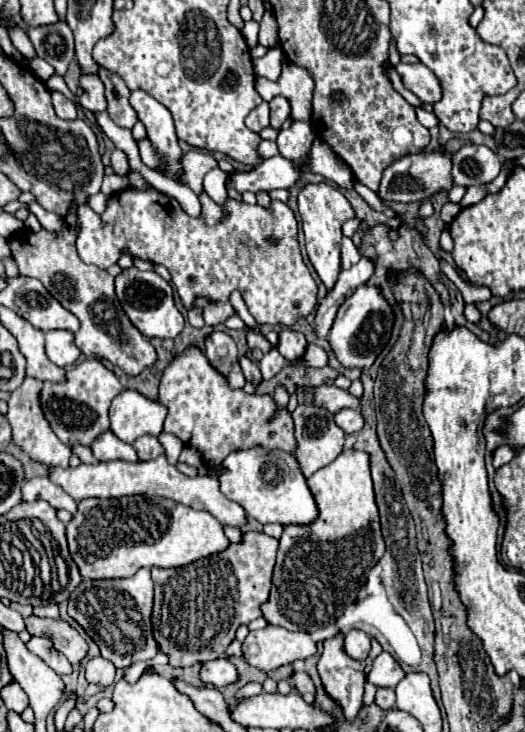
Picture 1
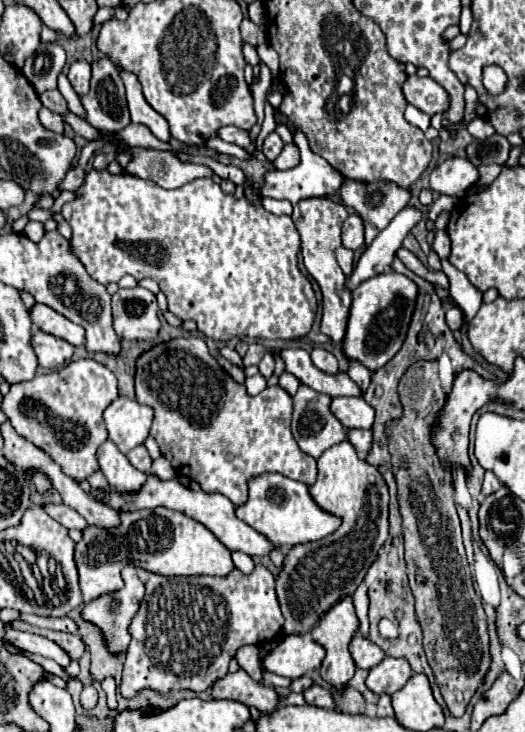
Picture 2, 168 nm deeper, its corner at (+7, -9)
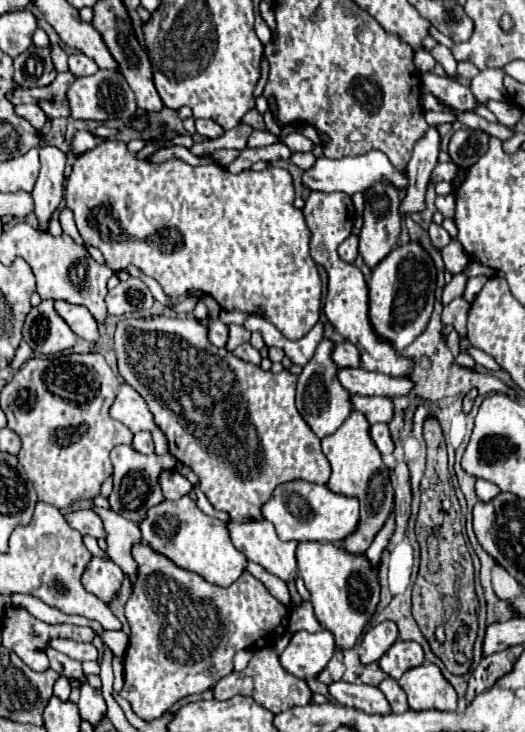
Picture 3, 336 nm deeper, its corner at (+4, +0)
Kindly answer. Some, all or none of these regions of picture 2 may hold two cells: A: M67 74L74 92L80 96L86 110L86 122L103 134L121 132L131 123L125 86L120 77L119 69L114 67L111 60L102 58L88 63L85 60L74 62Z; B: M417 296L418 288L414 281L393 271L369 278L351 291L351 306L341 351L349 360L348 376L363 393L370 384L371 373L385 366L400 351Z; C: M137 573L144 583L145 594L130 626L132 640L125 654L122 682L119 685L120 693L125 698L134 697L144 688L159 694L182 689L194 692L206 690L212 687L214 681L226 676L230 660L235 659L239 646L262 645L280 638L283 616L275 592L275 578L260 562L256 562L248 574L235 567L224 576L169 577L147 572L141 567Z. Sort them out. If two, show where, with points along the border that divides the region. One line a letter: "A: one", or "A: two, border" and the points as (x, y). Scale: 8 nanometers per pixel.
A: two, border (91, 64), (88, 90), (84, 95), (80, 96)
B: two, border (349, 361), (356, 360), (371, 372)
C: one

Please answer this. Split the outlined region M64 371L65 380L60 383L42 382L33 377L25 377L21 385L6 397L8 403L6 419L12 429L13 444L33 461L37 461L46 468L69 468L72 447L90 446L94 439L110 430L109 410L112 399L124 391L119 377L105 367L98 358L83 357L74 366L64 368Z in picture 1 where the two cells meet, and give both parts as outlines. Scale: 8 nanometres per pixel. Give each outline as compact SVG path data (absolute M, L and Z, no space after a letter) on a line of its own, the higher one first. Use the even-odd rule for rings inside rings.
M98 358L80 359L74 366L64 368L65 380L60 383L43 382L40 406L51 430L68 447L90 446L99 435L110 430L109 410L112 399L124 391L123 384Z
M25 377L17 389L8 393L6 397L8 403L6 419L12 429L12 442L29 458L46 468L69 468L72 447L68 447L57 438L55 432L51 430L48 420L45 419L45 414L40 406L40 391L42 388L42 381L33 379L33 377Z

